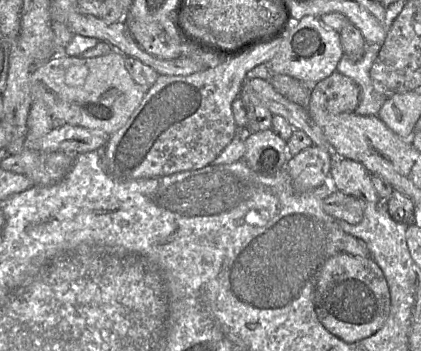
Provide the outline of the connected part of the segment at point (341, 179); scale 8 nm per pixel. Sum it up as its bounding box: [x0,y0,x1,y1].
[330,157,381,203]

